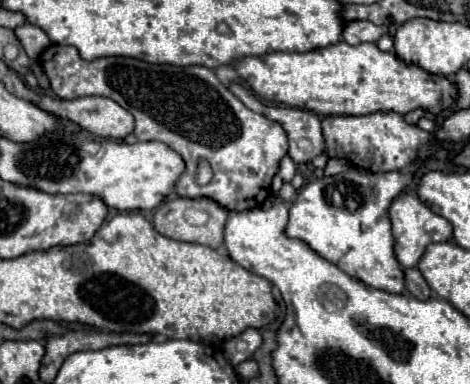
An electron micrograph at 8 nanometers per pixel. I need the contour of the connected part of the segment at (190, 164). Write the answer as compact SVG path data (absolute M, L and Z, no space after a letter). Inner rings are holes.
M50 44L40 56L40 64L48 76L54 76L54 94L60 98L82 98L82 96L106 96L116 100L122 108L126 108L136 118L134 134L140 142L158 140L176 150L184 162L186 172L176 184L178 196L184 198L212 198L226 210L250 210L264 204L270 196L270 184L274 174L280 168L280 160L288 154L288 134L282 124L248 110L206 66L162 66L148 64L136 58L98 58L98 60L82 60L74 46L58 46ZM206 160L214 172L212 180L204 186L196 182L198 164Z

